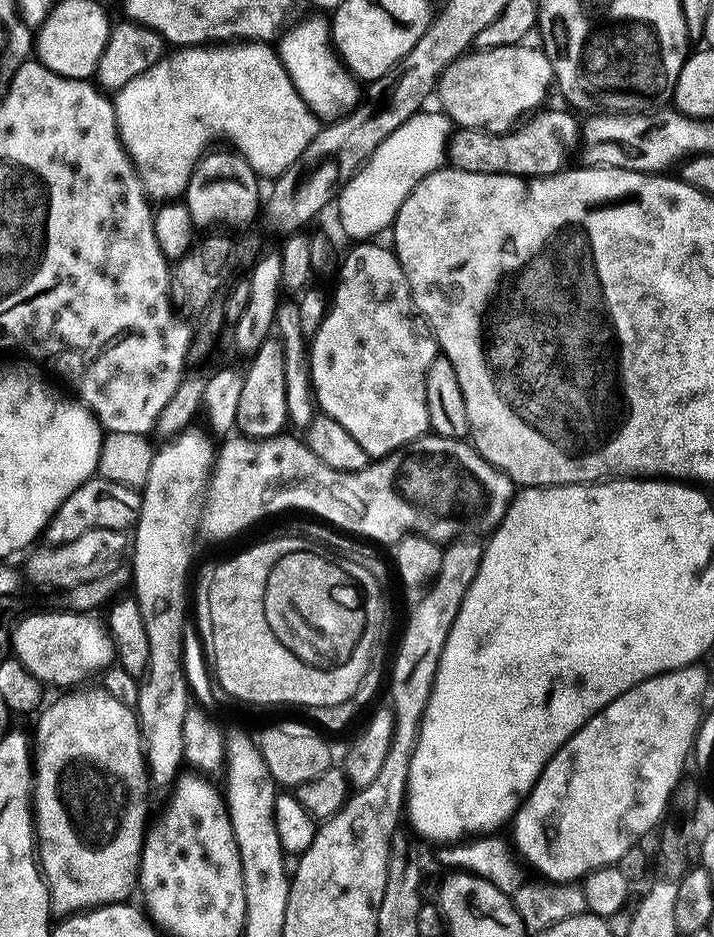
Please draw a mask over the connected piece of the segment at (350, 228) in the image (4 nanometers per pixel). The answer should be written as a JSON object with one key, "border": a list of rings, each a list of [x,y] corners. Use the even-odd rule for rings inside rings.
{"border":[[[421,110],[413,114],[409,120],[402,122],[393,133],[374,150],[368,159],[357,169],[355,173],[339,189],[340,201],[336,208],[340,211],[340,228],[348,236],[353,236],[353,241],[364,242],[369,238],[376,238],[380,231],[391,229],[396,223],[396,215],[406,202],[408,195],[422,182],[424,176],[436,172],[446,160],[446,147],[450,135],[450,121],[443,111],[428,112]]]}

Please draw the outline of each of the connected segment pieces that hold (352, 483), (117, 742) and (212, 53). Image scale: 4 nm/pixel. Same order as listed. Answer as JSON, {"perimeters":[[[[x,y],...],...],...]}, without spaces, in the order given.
{"perimeters":[[[[283,432],[261,440],[236,434],[223,441],[225,444],[215,455],[213,469],[203,489],[202,507],[198,512],[198,526],[200,522],[206,535],[214,540],[230,538],[270,514],[296,508],[313,512],[348,532],[369,536],[380,544],[392,546],[405,536],[415,534],[447,546],[465,538],[484,538],[495,532],[518,491],[506,473],[483,460],[471,443],[464,440],[425,434],[407,445],[402,455],[389,452],[356,472],[343,472],[326,466],[309,450],[305,441],[289,434]]],[[[103,686],[83,688],[65,691],[68,692],[65,696],[58,697],[52,705],[49,703],[39,713],[36,740],[34,736],[31,794],[34,844],[38,849],[40,870],[48,886],[51,911],[55,915],[57,912],[60,918],[129,899],[128,895],[138,884],[140,852],[144,848],[146,825],[150,820],[150,773],[137,713],[118,702],[118,698]]],[[[228,42],[223,46],[180,46],[175,50],[169,51],[161,56],[160,60],[154,66],[150,66],[150,70],[146,70],[142,74],[138,74],[138,78],[134,78],[130,82],[126,82],[126,86],[122,86],[120,91],[115,93],[114,107],[116,110],[116,130],[120,133],[120,141],[124,144],[124,151],[128,153],[128,157],[132,160],[132,166],[136,169],[137,176],[140,177],[140,185],[144,188],[145,193],[153,201],[162,200],[160,202],[172,202],[177,198],[183,197],[185,190],[188,188],[188,183],[192,177],[192,172],[196,169],[196,164],[199,163],[202,156],[209,151],[211,140],[229,140],[231,147],[235,149],[239,155],[243,156],[246,163],[250,163],[250,150],[258,150],[258,122],[268,122],[266,116],[264,120],[258,118],[260,114],[260,106],[266,106],[266,94],[264,94],[264,84],[260,84],[260,60],[268,60],[278,56],[277,49],[269,46],[264,42]]]]}

